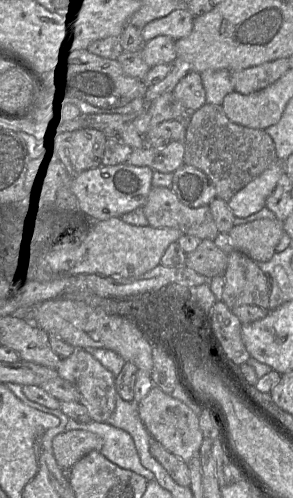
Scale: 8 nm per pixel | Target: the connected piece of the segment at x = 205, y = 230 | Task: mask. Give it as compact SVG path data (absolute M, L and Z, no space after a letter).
M153 186L141 208L154 228L175 228L200 240L214 240L220 233L209 206L188 207L170 188Z

